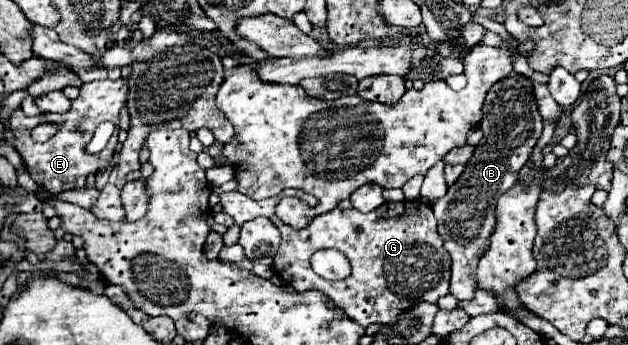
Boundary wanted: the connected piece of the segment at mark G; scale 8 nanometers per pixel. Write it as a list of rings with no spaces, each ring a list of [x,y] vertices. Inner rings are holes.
[[[212,187],[212,191],[216,191],[220,195],[220,203],[224,207],[224,213],[228,213],[238,227],[242,227],[246,221],[250,221],[252,213],[256,213],[256,215],[268,217],[280,229],[282,241],[280,241],[280,249],[278,249],[278,255],[274,257],[272,267],[284,283],[288,283],[296,291],[318,289],[318,291],[326,293],[336,305],[344,307],[344,311],[350,315],[350,319],[354,319],[362,327],[368,327],[372,323],[394,325],[408,307],[414,307],[414,303],[422,303],[422,301],[438,303],[440,297],[450,293],[448,291],[448,287],[450,287],[450,259],[448,259],[448,251],[444,249],[442,239],[436,231],[436,221],[434,221],[434,213],[432,213],[430,203],[424,203],[424,201],[400,201],[400,203],[392,203],[392,205],[384,203],[372,213],[360,213],[354,207],[350,207],[350,209],[336,207],[328,213],[318,215],[306,229],[296,231],[296,229],[284,225],[274,215],[274,207],[278,205],[278,201],[282,197],[288,197],[288,195],[298,195],[308,205],[312,205],[312,195],[308,195],[300,189],[284,189],[280,195],[270,197],[270,199],[262,199],[262,201],[254,201],[254,199],[238,193],[238,191],[224,193],[224,191],[220,191],[220,187]],[[328,247],[340,249],[350,259],[350,263],[352,263],[352,275],[350,277],[346,277],[342,281],[328,281],[328,279],[322,279],[320,275],[316,275],[312,271],[312,267],[310,267],[312,253],[316,253],[320,249],[328,249]]]

